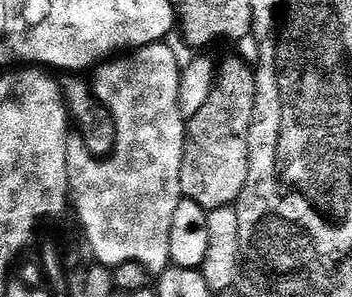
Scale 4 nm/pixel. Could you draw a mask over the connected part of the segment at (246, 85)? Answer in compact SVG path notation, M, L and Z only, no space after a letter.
M239 58L221 62L207 102L186 123L183 166L180 168L184 199L194 201L206 211L236 203L246 186L253 141L261 136L261 118L254 112L256 100L257 82L252 70Z

